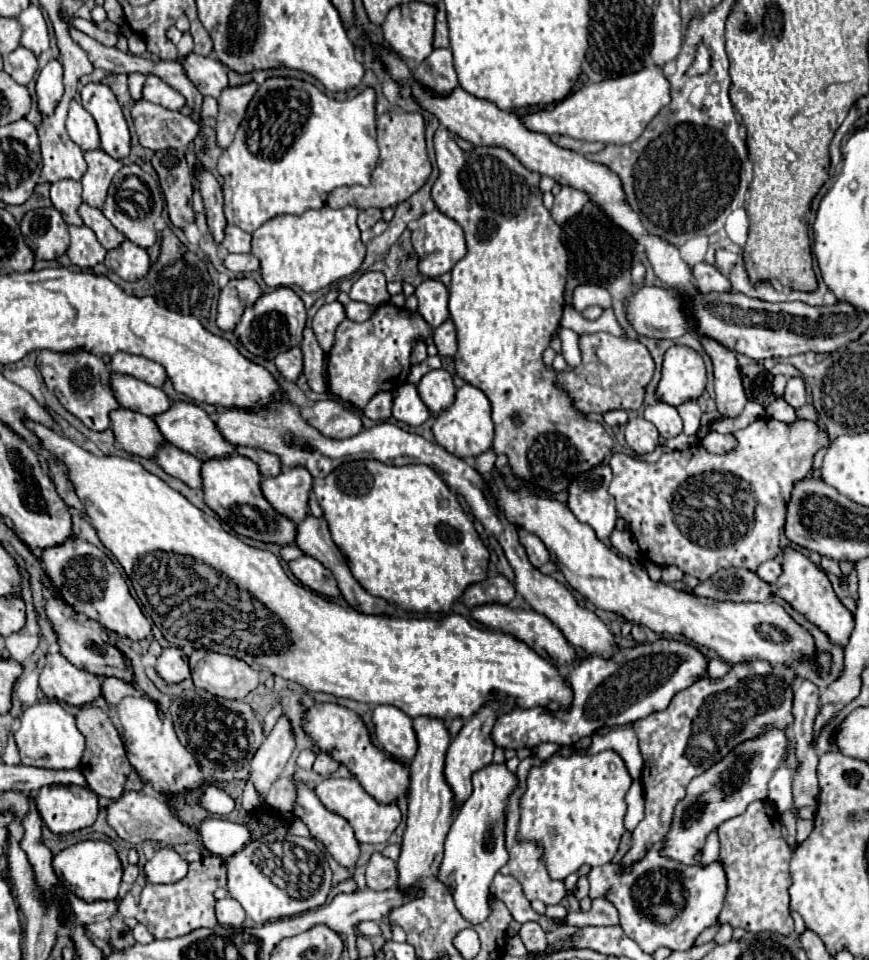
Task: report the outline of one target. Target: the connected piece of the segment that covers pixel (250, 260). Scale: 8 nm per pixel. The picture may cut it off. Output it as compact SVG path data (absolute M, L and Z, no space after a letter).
M227 254L225 266L235 274L247 274L259 270L259 260L253 254Z

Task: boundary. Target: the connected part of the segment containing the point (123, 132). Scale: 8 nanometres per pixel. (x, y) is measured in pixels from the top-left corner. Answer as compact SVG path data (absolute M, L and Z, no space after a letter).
M101 82L85 84L81 88L81 104L99 126L101 148L109 156L123 160L129 154L131 136L121 106L111 88Z

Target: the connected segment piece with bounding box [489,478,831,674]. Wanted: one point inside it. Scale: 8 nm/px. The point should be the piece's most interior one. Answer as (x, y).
(738, 631)

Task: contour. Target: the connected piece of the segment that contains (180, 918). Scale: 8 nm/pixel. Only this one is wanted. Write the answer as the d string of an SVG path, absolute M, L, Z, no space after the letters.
M205 856L199 862L191 862L189 864L189 872L183 880L175 882L175 884L153 884L147 882L147 886L141 892L141 902L139 902L139 914L137 920L155 936L155 938L177 938L177 936L185 936L197 928L215 928L217 926L217 918L215 918L215 890L227 884L227 872L225 872L225 864L219 856Z

